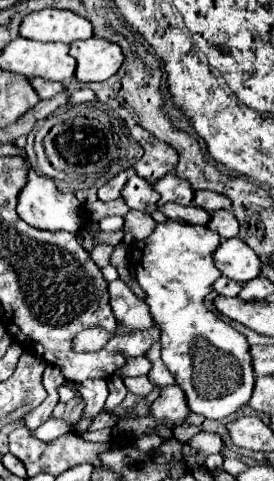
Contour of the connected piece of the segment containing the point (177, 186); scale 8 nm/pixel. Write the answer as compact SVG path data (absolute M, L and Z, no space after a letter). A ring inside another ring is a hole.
M176 174L162 176L154 184L154 190L160 194L160 200L158 200L160 206L164 206L166 202L178 202L178 204L188 206L194 198L194 190L190 188L190 184L182 178L178 178Z

